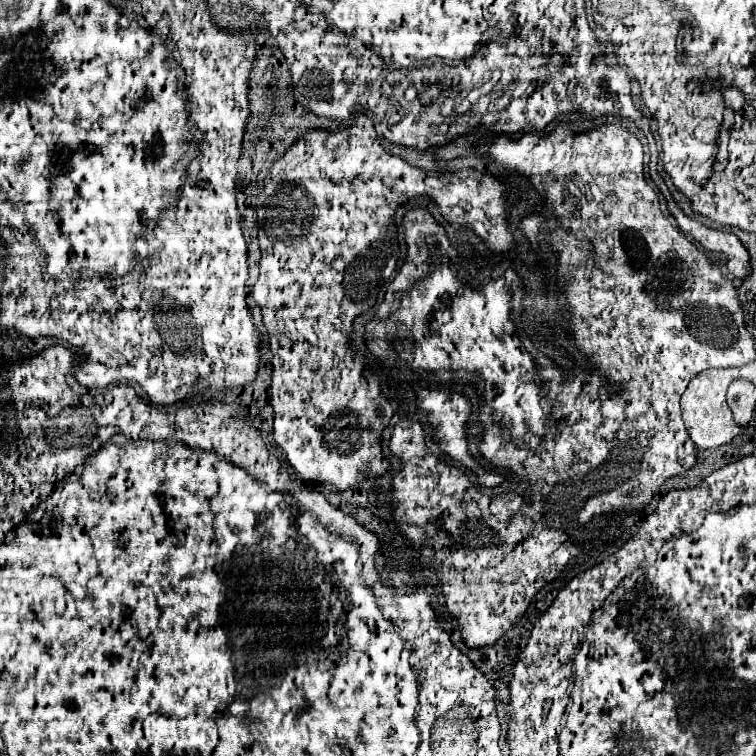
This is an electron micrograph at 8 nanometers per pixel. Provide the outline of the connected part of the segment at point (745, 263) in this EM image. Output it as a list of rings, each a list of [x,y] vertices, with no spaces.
[[[669,203],[669,211],[675,215],[677,225],[683,233],[691,235],[695,241],[699,241],[709,251],[719,251],[727,259],[727,267],[733,271],[735,277],[743,279],[749,273],[749,255],[743,243],[737,239],[735,233],[709,229],[697,219],[683,213],[683,209],[677,203]]]

